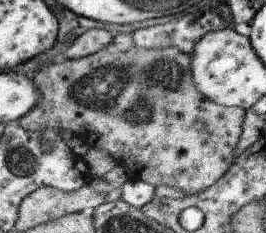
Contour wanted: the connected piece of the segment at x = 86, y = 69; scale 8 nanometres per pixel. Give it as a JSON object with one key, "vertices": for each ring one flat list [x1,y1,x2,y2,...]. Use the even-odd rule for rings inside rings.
{"vertices":[[110,44,79,59,48,64,31,76,41,97,33,109,21,116,18,124,27,131,57,129,80,136,88,146,106,150,118,165,125,166,129,180,144,181,153,187,172,186,186,196,200,195,224,177,234,164,233,153,243,131,246,110,217,105,203,97,193,83,192,56,179,48,134,47,122,52]]}

